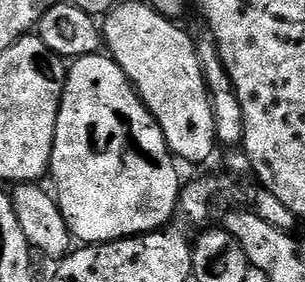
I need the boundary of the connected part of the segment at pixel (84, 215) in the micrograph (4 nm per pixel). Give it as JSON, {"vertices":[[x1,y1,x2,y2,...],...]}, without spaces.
{"vertices":[[106,53,76,58,67,68,67,83,63,86,63,99,59,103,57,129,55,130,51,166,49,168,49,180,51,179,52,183,50,186,53,188,55,203,59,207,59,212,63,215,65,225,71,230,72,236,83,245,99,244,113,242,115,239,143,236,167,226,176,218,179,209,181,182,179,183,179,171,175,166,177,166,177,160,171,154,169,145,165,141,165,133,161,129,161,125,157,125,157,121,149,113,149,109,141,101,141,97,135,92,135,88,131,86,129,77,125,77,121,65,117,65,117,61]]}

